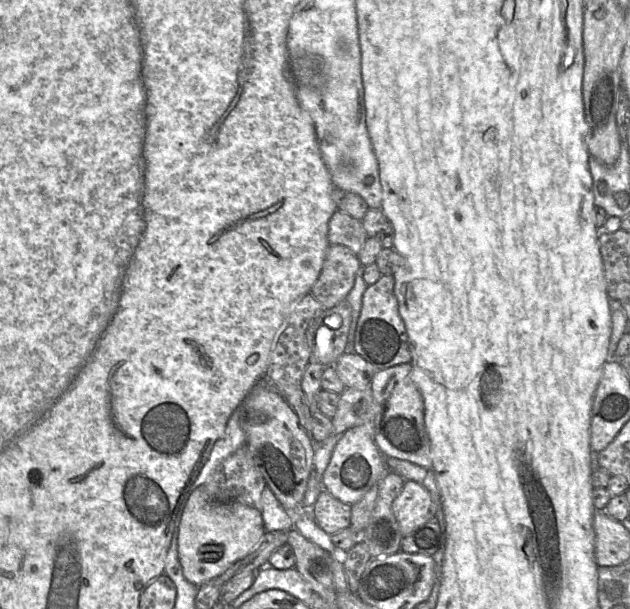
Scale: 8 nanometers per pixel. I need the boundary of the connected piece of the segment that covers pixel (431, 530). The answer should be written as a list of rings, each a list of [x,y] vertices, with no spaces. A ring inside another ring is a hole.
[[[435,515],[429,522],[402,538],[401,552],[432,556],[444,544],[445,533]]]

